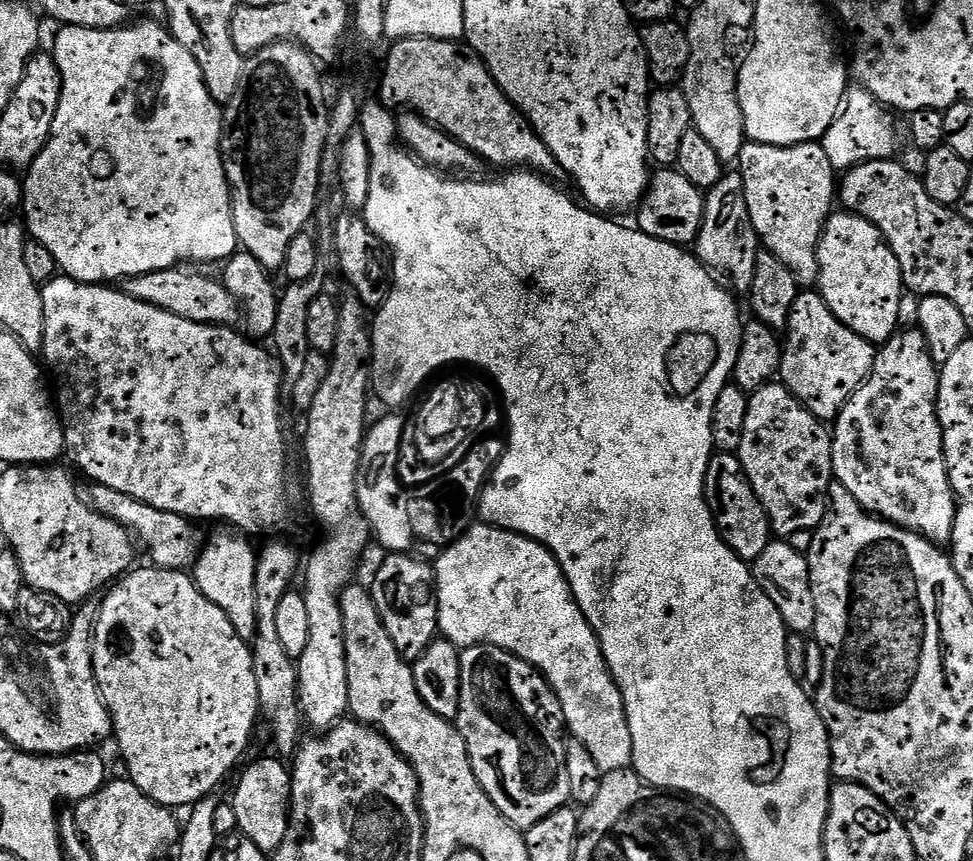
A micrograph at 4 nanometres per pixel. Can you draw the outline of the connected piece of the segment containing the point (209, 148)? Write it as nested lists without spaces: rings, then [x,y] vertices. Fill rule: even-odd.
[[[144,20],[141,24],[134,24],[110,30],[90,30],[82,26],[64,26],[59,29],[56,45],[50,48],[50,52],[56,57],[64,90],[60,95],[58,114],[54,118],[48,145],[38,154],[32,167],[27,169],[25,176],[28,177],[22,180],[22,213],[31,239],[46,246],[46,250],[54,254],[57,269],[63,275],[80,280],[83,284],[123,282],[132,276],[175,268],[184,262],[180,260],[193,260],[196,264],[212,264],[215,260],[223,262],[238,250],[232,217],[232,193],[228,186],[228,176],[224,172],[224,157],[220,155],[220,142],[224,134],[221,105],[210,94],[202,70],[198,62],[194,62],[194,54],[190,54],[186,46],[178,43],[163,23],[160,25],[152,20]]]

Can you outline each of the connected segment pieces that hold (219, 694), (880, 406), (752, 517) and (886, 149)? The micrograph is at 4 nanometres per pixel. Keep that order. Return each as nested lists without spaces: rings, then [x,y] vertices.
[[[133,567],[123,578],[115,581],[107,589],[108,597],[98,608],[96,617],[96,637],[92,640],[92,661],[94,662],[94,674],[100,687],[102,698],[108,703],[108,712],[112,716],[112,730],[114,741],[120,747],[120,752],[124,755],[124,764],[128,767],[127,779],[142,790],[151,800],[160,805],[161,808],[187,809],[196,804],[199,800],[204,800],[207,796],[213,795],[216,787],[231,774],[241,767],[240,759],[244,756],[244,751],[248,748],[248,743],[252,740],[252,735],[256,732],[256,719],[262,716],[260,706],[260,695],[258,694],[258,678],[254,678],[254,662],[252,661],[252,649],[249,641],[242,639],[230,626],[230,618],[210,602],[198,590],[196,581],[192,579],[187,571],[175,568],[148,568]]]
[[[919,330],[897,331],[885,340],[876,353],[872,374],[846,402],[834,421],[832,432],[832,475],[835,483],[846,486],[867,511],[881,520],[891,520],[902,528],[911,528],[933,544],[947,545],[956,521],[956,495],[948,477],[944,453],[944,431],[936,413],[936,395],[940,389],[938,365],[932,359],[926,338]]]
[[[730,452],[713,455],[704,479],[704,501],[716,517],[716,526],[721,536],[741,560],[745,562],[756,560],[758,554],[762,554],[762,550],[766,550],[766,546],[773,543],[772,525],[768,522],[768,515],[762,502],[758,502],[758,494],[754,494],[742,470],[739,455]]]
[[[862,86],[849,87],[844,94],[840,113],[824,135],[822,143],[826,156],[838,170],[847,170],[862,162],[895,157],[896,147],[900,144],[899,138],[896,137],[895,118],[897,119],[878,98],[874,98],[874,94],[870,94]]]

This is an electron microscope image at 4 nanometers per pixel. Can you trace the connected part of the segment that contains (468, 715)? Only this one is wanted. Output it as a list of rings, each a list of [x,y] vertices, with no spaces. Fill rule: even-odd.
[[[476,644],[472,648],[465,648],[460,653],[460,665],[462,666],[462,698],[460,699],[460,714],[458,717],[458,727],[462,738],[468,744],[468,753],[470,754],[470,762],[474,774],[478,778],[478,782],[482,786],[482,790],[486,790],[486,794],[494,802],[494,806],[498,806],[498,810],[508,821],[515,824],[521,830],[533,828],[538,822],[542,822],[542,818],[546,818],[552,812],[565,807],[571,801],[570,794],[570,773],[566,770],[566,750],[568,744],[563,740],[566,736],[566,725],[564,715],[562,714],[562,706],[558,702],[558,698],[554,694],[554,690],[548,685],[548,679],[538,671],[534,666],[530,666],[522,658],[518,658],[512,652],[502,650],[493,644]]]

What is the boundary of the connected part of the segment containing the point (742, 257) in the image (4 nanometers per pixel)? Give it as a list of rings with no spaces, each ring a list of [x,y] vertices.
[[[729,171],[715,187],[707,189],[705,216],[694,243],[694,255],[705,268],[732,280],[733,289],[748,290],[754,282],[754,270],[761,250],[760,239],[750,222],[746,206],[746,186],[739,171]]]

